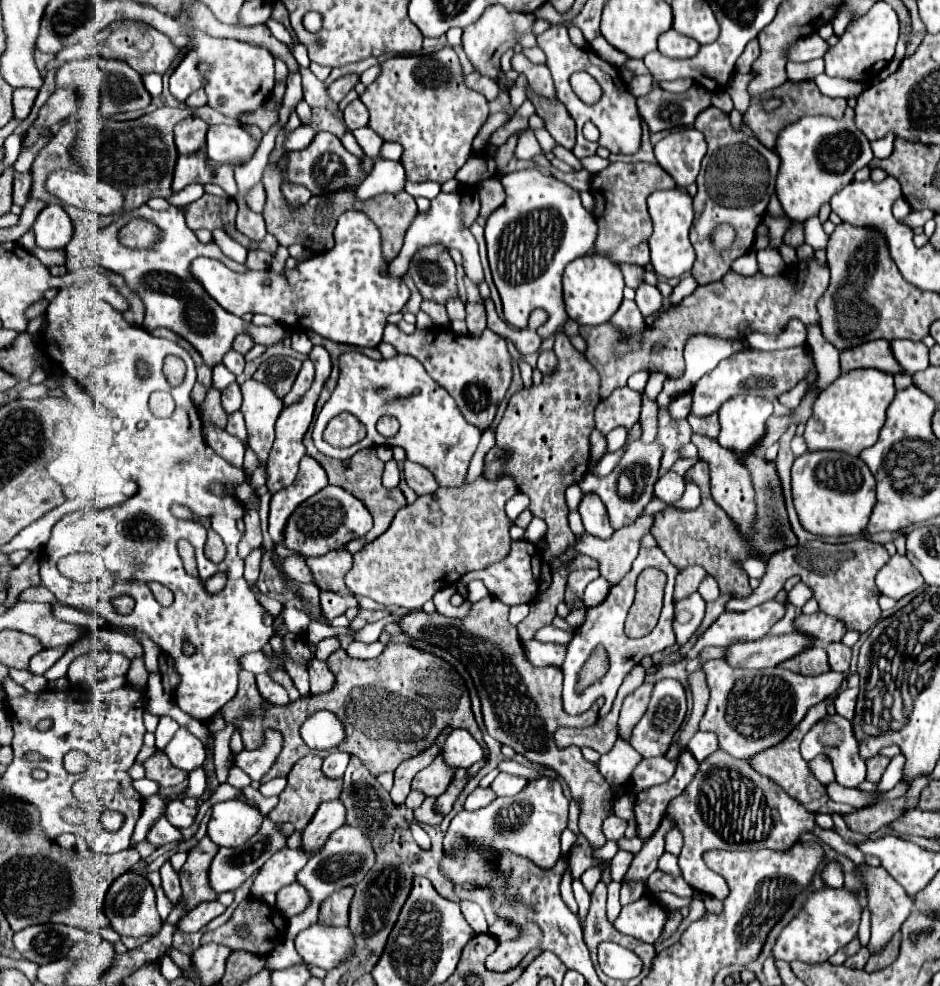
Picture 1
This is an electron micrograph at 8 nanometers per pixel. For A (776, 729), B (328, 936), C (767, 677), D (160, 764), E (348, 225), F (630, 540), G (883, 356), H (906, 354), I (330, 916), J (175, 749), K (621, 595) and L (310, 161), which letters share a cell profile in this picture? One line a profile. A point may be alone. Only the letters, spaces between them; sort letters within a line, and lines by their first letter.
A C
B
D
E
F
G
H
I
J
K
L

